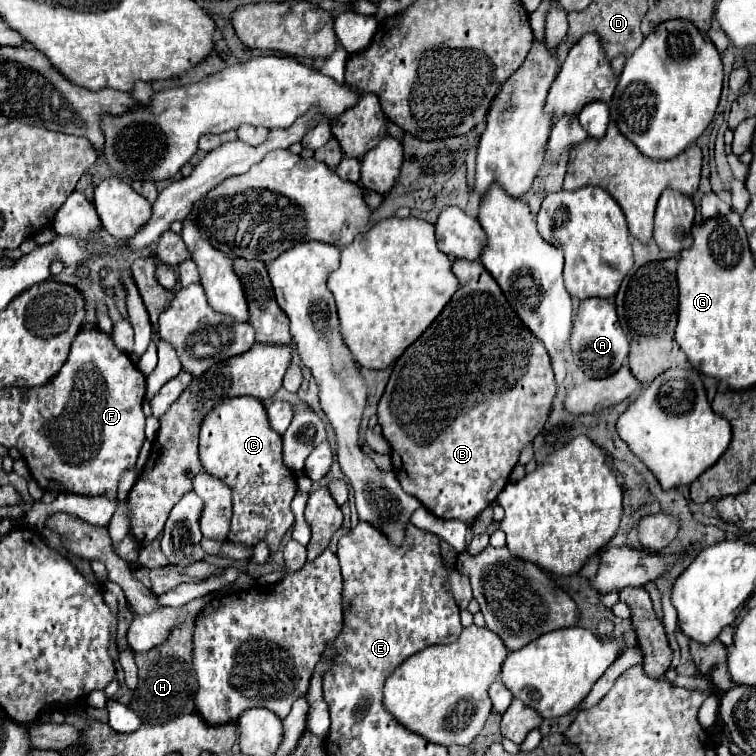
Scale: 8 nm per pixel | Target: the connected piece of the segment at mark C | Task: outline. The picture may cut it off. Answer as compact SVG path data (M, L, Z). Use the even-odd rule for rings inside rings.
M252 396L226 398L216 404L204 418L200 428L200 462L206 472L224 480L232 488L234 514L230 524L228 540L256 546L260 540L266 540L270 552L276 552L282 536L294 524L294 514L290 512L290 502L296 496L296 474L282 462L282 438L278 432L268 428L264 404Z

